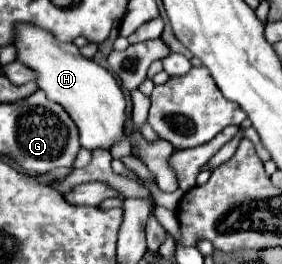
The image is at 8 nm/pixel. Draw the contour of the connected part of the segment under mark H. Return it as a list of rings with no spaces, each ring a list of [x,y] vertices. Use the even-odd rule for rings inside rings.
[[[16,23],[16,61],[36,73],[38,87],[48,99],[60,103],[72,117],[80,131],[80,143],[86,149],[110,149],[114,141],[124,137],[126,99],[114,75],[92,59],[80,55],[74,43],[58,43],[50,31],[36,27],[34,23]]]

